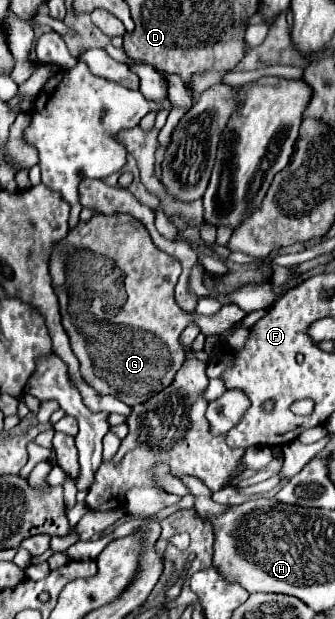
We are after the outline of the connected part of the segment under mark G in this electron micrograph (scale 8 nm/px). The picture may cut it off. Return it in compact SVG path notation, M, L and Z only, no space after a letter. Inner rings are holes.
M127 213L95 215L89 221L79 221L77 227L73 227L67 237L63 237L63 241L53 245L49 275L61 303L63 327L71 339L71 349L81 363L83 379L97 393L115 395L131 407L147 401L173 381L175 373L185 361L185 351L179 343L179 335L191 321L201 327L203 335L221 335L231 329L235 321L245 317L245 311L235 303L223 305L215 315L209 317L183 311L173 297L177 277L181 275L181 263L165 251L157 249L145 225ZM109 325L127 325L143 331L117 331Z

